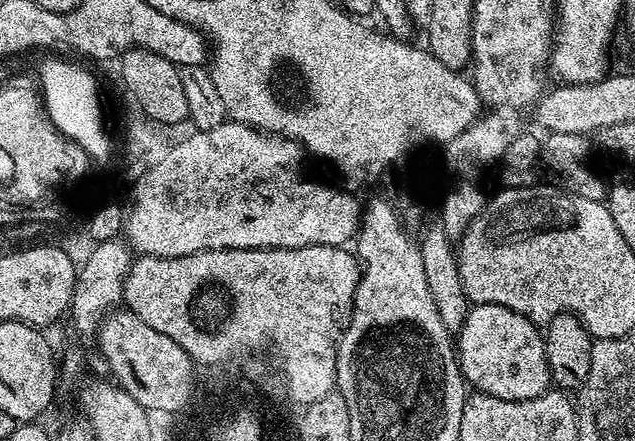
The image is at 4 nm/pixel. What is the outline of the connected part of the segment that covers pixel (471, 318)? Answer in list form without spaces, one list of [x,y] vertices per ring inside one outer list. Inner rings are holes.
[[[481,303],[472,306],[467,312],[462,327],[457,332],[457,338],[459,338],[459,343],[457,339],[457,370],[470,386],[471,383],[475,386],[474,390],[476,392],[484,395],[492,395],[498,399],[536,399],[537,396],[542,395],[544,391],[552,386],[551,370],[547,364],[547,345],[540,328],[532,323],[531,320],[525,318],[525,316],[519,315],[513,309],[505,309],[501,305],[493,305],[492,303]]]

